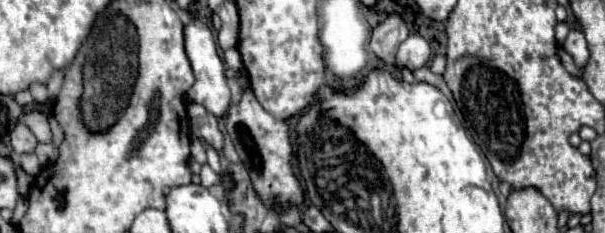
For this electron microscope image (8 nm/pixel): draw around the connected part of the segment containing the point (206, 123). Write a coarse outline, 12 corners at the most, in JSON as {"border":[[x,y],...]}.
{"border":[[189,104],[189,128],[223,157],[217,118],[201,104]]}

